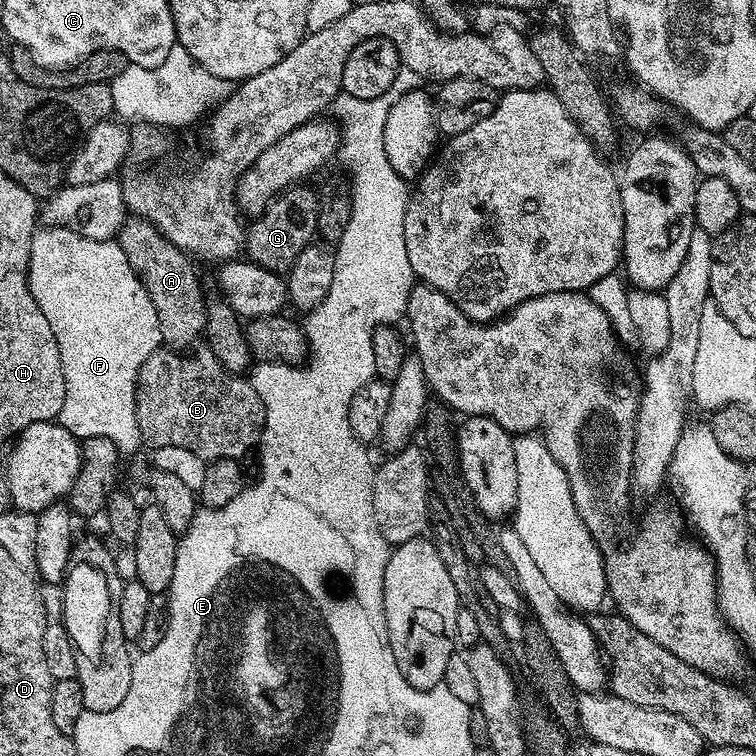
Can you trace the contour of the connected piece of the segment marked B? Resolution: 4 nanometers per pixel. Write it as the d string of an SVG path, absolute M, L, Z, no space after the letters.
M201 346L197 350L196 356L186 355L180 350L158 350L152 357L145 362L140 371L140 379L136 381L136 425L140 431L139 439L145 440L149 444L149 449L155 450L162 446L182 446L182 450L191 450L198 454L205 462L214 460L240 460L249 455L259 445L260 436L264 432L264 403L262 398L258 398L258 390L254 390L251 379L245 378L240 374L227 372L218 362L218 358L207 346Z

